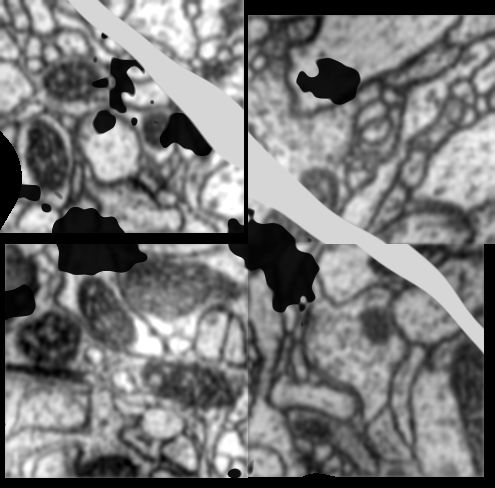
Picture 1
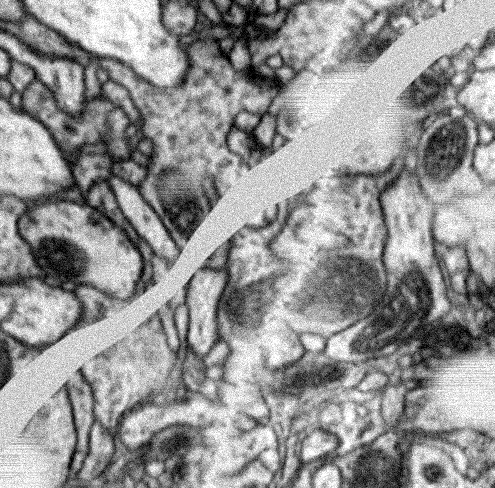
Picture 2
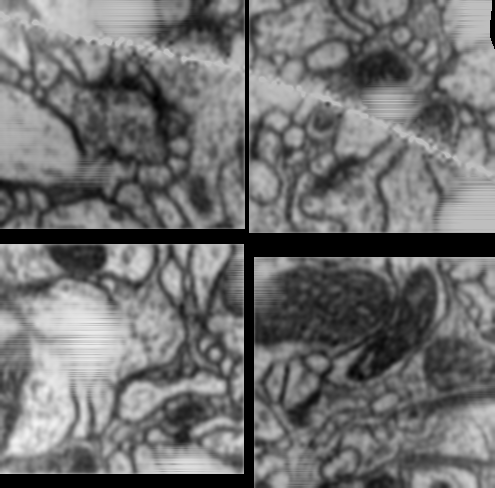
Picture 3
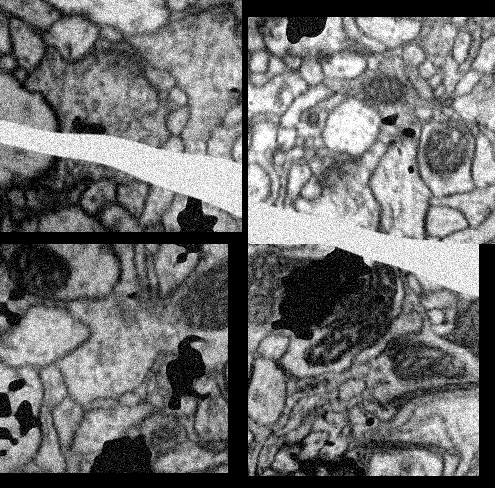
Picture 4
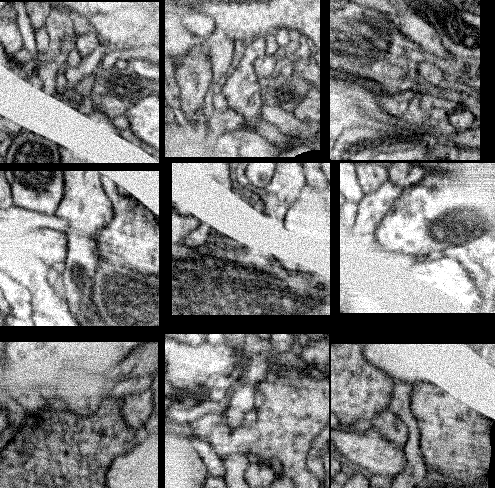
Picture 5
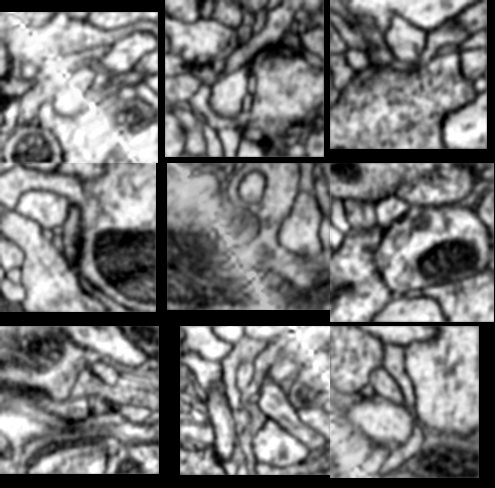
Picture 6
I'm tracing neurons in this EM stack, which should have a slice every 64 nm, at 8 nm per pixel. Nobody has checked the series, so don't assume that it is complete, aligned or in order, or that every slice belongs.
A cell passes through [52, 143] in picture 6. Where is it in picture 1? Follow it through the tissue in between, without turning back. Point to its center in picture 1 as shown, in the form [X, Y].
[45, 155]

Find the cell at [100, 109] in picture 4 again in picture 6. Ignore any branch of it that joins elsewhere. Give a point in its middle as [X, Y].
[385, 129]

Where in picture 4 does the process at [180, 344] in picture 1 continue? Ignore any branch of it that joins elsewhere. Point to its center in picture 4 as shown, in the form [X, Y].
[275, 345]

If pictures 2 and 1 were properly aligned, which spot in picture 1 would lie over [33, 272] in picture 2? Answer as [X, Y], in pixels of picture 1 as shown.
[446, 254]

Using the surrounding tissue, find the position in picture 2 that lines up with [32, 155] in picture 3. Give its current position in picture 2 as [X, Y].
[5, 156]

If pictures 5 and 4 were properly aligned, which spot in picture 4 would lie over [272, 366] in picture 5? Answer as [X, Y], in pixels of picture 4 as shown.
[225, 3]

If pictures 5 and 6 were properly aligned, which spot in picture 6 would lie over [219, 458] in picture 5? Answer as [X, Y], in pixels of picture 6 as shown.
[216, 132]

